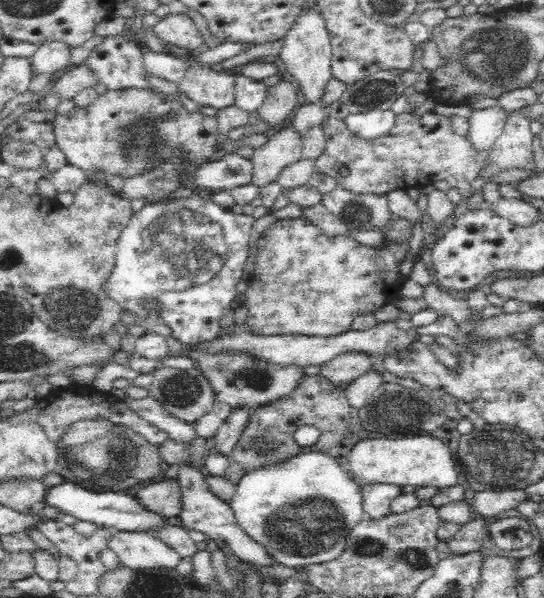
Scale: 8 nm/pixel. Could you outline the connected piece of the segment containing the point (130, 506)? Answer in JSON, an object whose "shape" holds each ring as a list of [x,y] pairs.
{"shape":[[[64,480],[61,484],[46,490],[45,502],[59,512],[75,516],[77,520],[87,520],[98,527],[112,527],[117,531],[151,533],[152,530],[159,530],[166,524],[166,517],[154,515],[151,511],[145,510],[131,492],[91,492],[89,489]]]}

